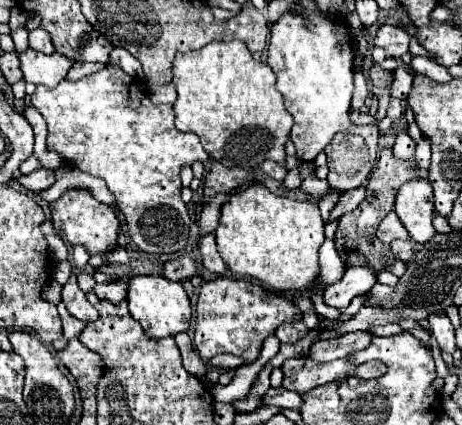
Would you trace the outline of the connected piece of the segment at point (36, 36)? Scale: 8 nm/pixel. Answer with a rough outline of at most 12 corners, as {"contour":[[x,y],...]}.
{"contour":[[44,29],[30,31],[30,49],[54,53],[50,35]]}

